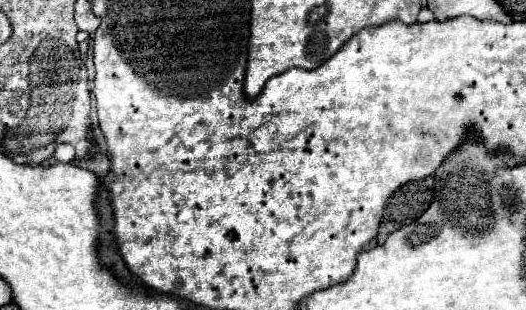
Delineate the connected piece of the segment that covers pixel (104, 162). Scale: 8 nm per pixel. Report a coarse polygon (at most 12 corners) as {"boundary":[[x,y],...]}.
{"boundary":[[100,153],[94,159],[74,159],[74,165],[104,179],[110,161]]}

